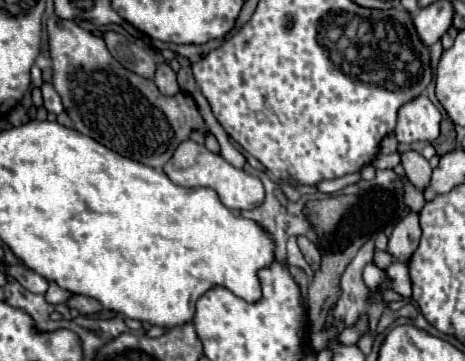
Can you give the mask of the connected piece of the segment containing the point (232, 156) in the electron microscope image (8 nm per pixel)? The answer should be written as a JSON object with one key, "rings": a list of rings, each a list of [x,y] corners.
{"rings":[[[195,91],[195,93],[193,93],[193,99],[195,99],[195,103],[197,103],[197,107],[199,107],[199,113],[203,115],[205,123],[209,125],[211,133],[217,137],[217,141],[219,141],[219,145],[221,145],[221,155],[223,155],[223,159],[225,159],[225,161],[229,161],[233,167],[241,169],[241,167],[243,167],[243,155],[241,155],[233,145],[231,145],[231,141],[229,141],[227,133],[223,131],[223,127],[221,127],[221,125],[217,123],[217,119],[213,117],[211,107],[209,107],[209,103],[207,103],[207,99],[201,95],[201,91]]]}

